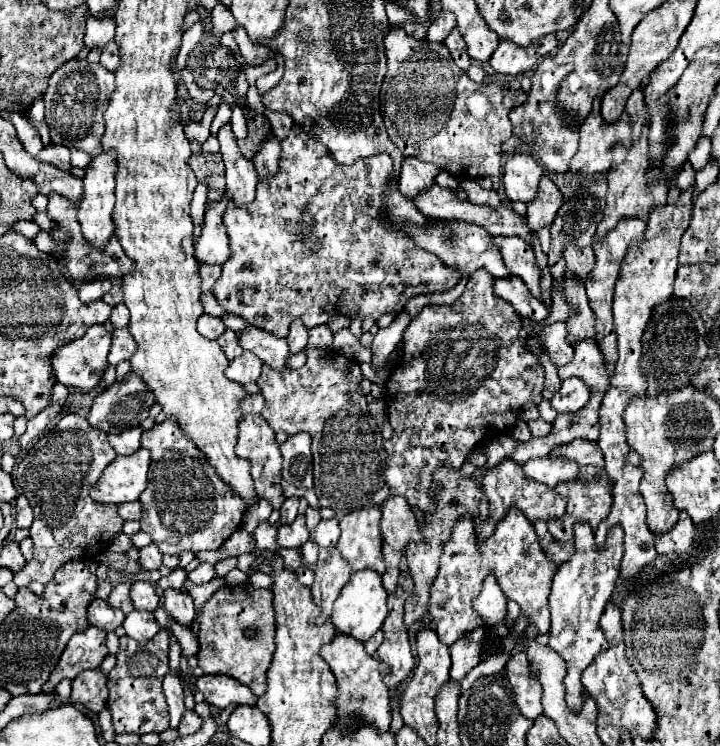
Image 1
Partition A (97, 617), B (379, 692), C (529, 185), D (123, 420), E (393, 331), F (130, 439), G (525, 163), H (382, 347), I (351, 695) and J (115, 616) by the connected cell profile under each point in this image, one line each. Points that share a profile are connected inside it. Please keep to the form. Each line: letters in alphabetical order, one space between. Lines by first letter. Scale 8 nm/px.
A J
B I
C G
D
E H
F

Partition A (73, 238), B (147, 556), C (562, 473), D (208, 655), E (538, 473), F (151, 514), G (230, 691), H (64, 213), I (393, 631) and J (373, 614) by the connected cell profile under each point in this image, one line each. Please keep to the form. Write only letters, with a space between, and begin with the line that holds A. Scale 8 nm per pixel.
A H
B
C E
D
F
G
I
J

